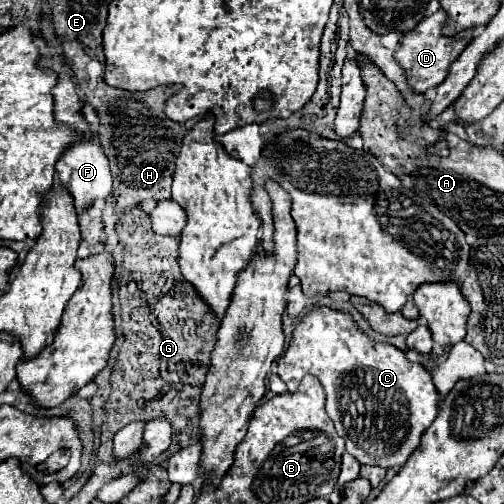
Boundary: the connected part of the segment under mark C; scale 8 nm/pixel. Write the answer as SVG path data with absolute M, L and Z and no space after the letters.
M328 306L302 318L286 354L278 360L278 376L286 382L288 392L298 390L304 374L316 376L324 386L326 412L338 436L344 438L346 452L360 464L402 466L438 414L438 392L426 368L410 362L396 346L366 336L348 312Z

